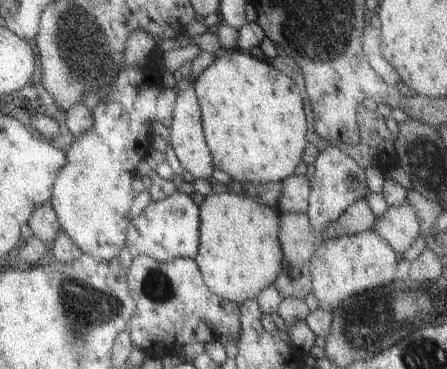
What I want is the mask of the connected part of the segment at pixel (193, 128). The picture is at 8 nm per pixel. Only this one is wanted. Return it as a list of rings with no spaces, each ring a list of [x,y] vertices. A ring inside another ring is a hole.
[[[188,85],[175,93],[176,101],[174,101],[171,122],[168,129],[168,141],[172,147],[172,153],[176,156],[180,167],[184,171],[188,171],[194,179],[209,179],[212,175],[214,165],[208,148],[206,147],[200,123],[200,111],[193,90],[193,85]]]

